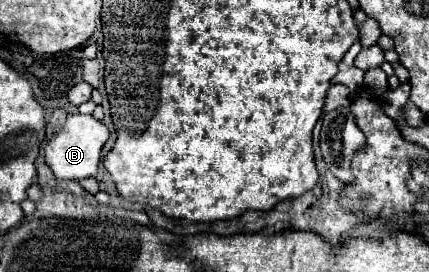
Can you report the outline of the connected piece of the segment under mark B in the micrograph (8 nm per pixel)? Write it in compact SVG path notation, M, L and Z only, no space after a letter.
M69 114L63 130L45 144L45 162L59 180L93 178L97 176L99 162L103 160L103 146L109 136L111 132L101 120L83 114Z

